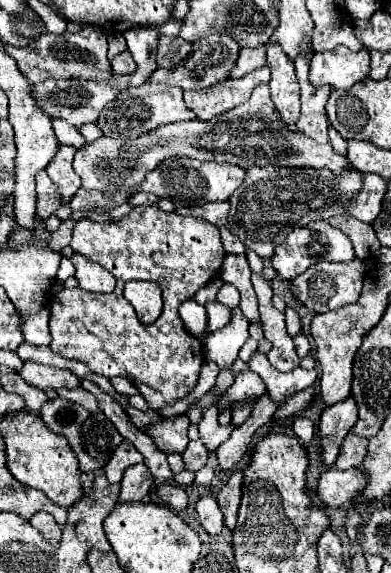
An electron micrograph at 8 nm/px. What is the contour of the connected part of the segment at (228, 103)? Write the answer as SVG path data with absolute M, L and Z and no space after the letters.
M264 66L260 70L254 70L252 74L246 74L244 78L228 78L226 82L218 82L208 90L184 92L184 102L200 120L210 120L246 102L254 86L262 82L266 84L268 78L270 78L270 70Z

